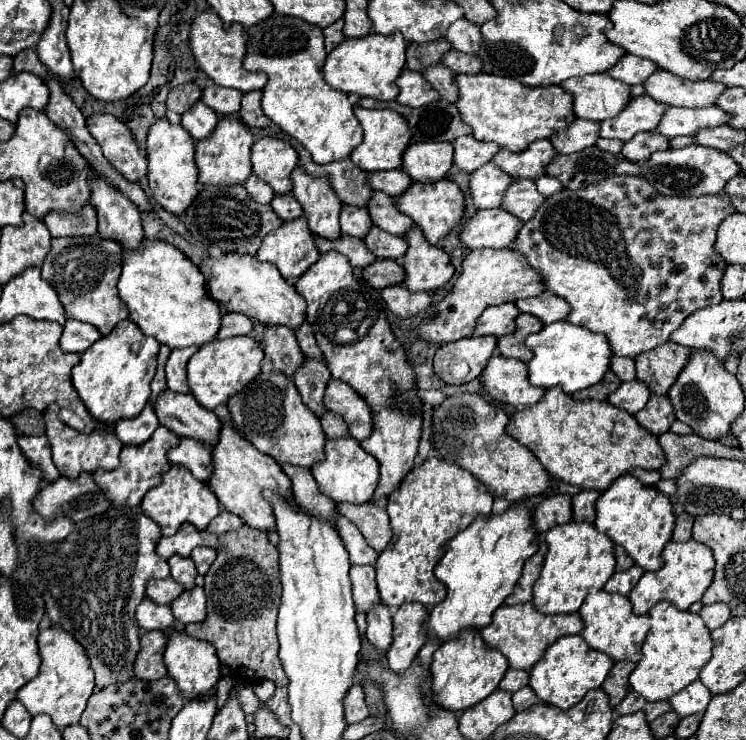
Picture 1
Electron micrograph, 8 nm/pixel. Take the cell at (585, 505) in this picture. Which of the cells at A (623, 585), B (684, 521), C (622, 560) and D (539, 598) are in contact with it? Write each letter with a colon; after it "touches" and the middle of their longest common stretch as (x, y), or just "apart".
A: apart
B: apart
C: apart
D: touches (583, 521)

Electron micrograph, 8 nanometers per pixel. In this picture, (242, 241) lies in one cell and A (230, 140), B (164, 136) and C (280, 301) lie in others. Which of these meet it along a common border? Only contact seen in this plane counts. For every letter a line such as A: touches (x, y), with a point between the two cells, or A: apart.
A: touches (221, 184)
B: touches (191, 201)
C: touches (238, 253)

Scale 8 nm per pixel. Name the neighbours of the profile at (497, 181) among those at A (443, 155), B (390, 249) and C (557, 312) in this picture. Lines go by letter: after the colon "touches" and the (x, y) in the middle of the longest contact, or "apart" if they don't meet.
A: apart
B: apart
C: apart

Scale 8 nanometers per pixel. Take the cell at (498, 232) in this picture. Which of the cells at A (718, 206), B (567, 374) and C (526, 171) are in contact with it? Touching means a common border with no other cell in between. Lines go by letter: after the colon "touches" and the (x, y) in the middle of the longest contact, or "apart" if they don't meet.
A: touches (517, 234)
B: apart
C: apart

